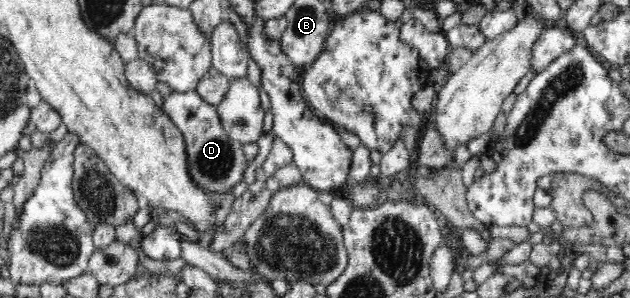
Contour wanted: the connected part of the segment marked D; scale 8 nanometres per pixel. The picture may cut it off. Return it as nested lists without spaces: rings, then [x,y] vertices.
[[[197,90],[187,93],[173,91],[165,99],[163,110],[169,114],[177,128],[183,132],[190,175],[204,189],[212,191],[212,194],[225,193],[232,191],[234,187],[243,181],[244,173],[249,163],[245,158],[242,143],[232,140],[223,129],[216,105],[211,105],[203,100],[203,97],[201,97]]]

